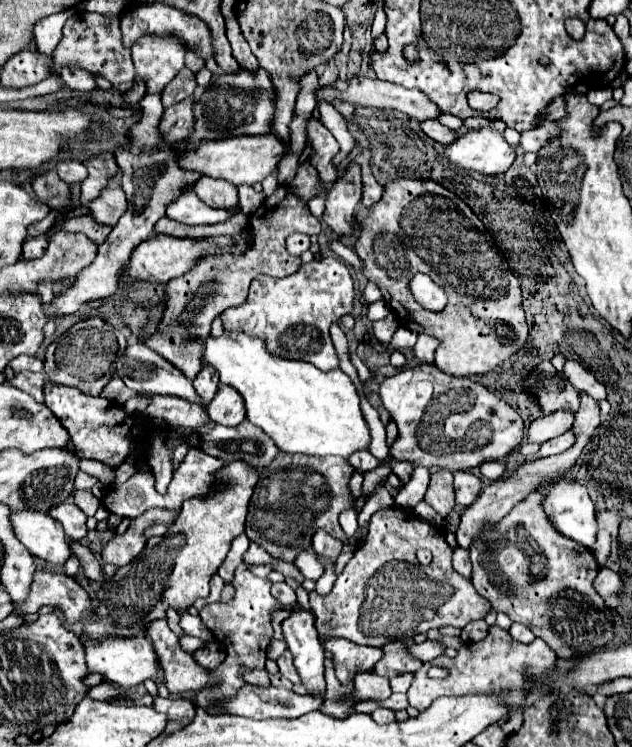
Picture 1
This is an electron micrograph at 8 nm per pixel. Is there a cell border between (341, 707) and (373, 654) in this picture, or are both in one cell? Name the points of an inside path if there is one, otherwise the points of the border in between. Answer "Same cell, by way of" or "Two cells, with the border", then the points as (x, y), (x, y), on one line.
Two cells, with the border (326, 650), (331, 652), (332, 659), (335, 662), (335, 675), (338, 677), (339, 683), (350, 683), (351, 681), (353, 681)

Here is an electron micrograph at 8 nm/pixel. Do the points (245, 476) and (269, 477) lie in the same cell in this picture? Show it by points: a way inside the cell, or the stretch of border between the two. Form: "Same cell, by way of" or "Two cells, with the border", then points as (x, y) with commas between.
Two cells, with the border (245, 533), (246, 516), (248, 513), (249, 503), (252, 494), (254, 493), (254, 488), (257, 486), (259, 480), (259, 470)

